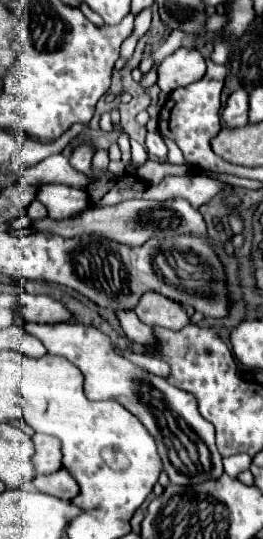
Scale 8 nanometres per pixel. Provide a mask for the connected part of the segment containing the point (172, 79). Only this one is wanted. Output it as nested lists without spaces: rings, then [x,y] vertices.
[[[183,44],[181,49],[177,49],[173,55],[169,55],[161,65],[159,65],[159,87],[161,87],[161,91],[165,91],[165,93],[171,93],[171,91],[175,91],[177,87],[183,87],[183,85],[187,85],[187,83],[191,83],[191,81],[197,81],[199,77],[203,77],[203,73],[205,73],[205,67],[207,67],[207,63],[205,63],[205,55],[196,48],[188,47],[187,44]]]

